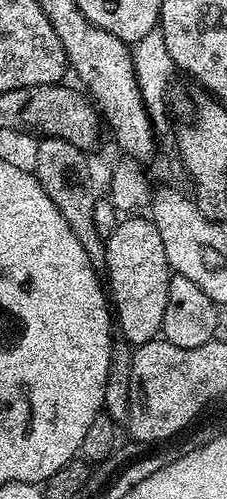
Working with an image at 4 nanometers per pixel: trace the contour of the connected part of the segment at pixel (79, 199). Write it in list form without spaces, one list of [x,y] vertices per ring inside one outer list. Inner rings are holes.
[[[43,137],[34,156],[32,170],[44,187],[44,192],[48,194],[60,214],[64,215],[64,220],[72,230],[83,247],[84,252],[88,254],[89,261],[96,270],[102,270],[106,267],[106,245],[105,239],[96,230],[96,222],[93,219],[93,211],[98,194],[94,192],[94,184],[90,174],[90,166],[85,156],[85,151],[73,146],[64,139],[52,139]]]

